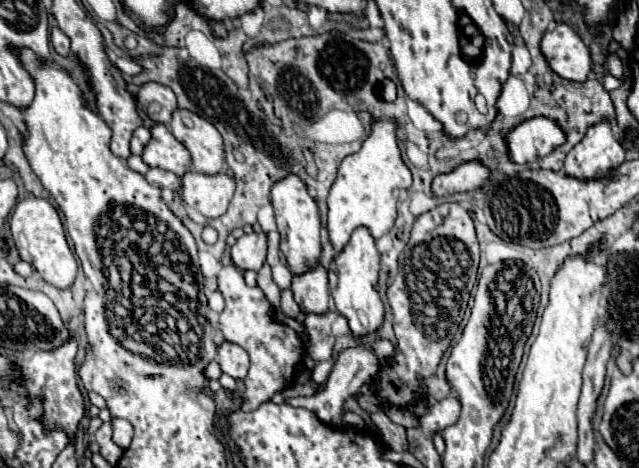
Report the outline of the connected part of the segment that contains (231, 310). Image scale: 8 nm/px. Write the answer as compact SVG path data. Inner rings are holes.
M234 264L222 266L218 274L218 290L222 292L226 302L218 320L218 328L224 332L224 338L228 342L242 346L250 356L250 370L244 380L246 402L242 404L242 410L252 412L262 402L266 402L274 392L280 392L286 386L294 384L298 366L304 356L304 344L292 328L276 322L272 306L264 296L264 292L258 286L250 288L244 282L242 272Z

